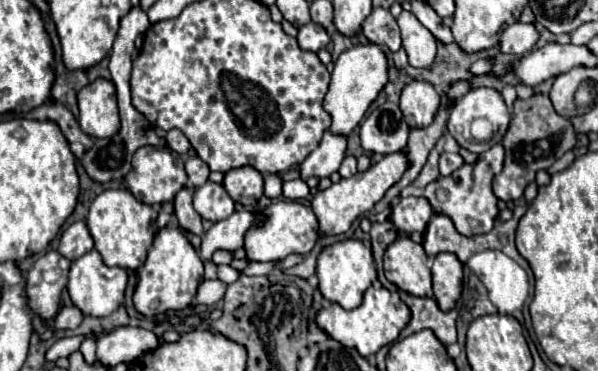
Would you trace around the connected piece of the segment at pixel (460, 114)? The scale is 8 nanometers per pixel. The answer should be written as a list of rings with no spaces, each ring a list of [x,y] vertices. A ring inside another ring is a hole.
[[[471,88],[465,96],[457,98],[451,112],[447,130],[457,140],[459,146],[481,154],[483,150],[489,150],[495,142],[499,142],[509,126],[511,114],[507,104],[503,102],[501,94],[493,88]],[[475,118],[487,118],[493,124],[493,140],[491,142],[477,142],[469,134],[469,126]]]

